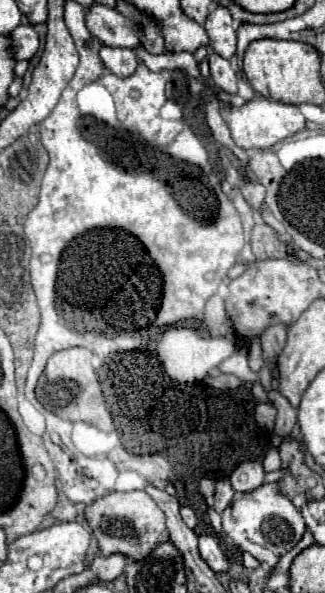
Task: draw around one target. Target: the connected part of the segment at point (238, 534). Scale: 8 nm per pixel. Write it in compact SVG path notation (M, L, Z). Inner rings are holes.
M266 483L256 491L234 493L230 507L222 513L222 529L240 551L248 551L260 563L268 563L270 567L274 567L280 557L302 539L306 523L294 503L278 491L278 485Z

